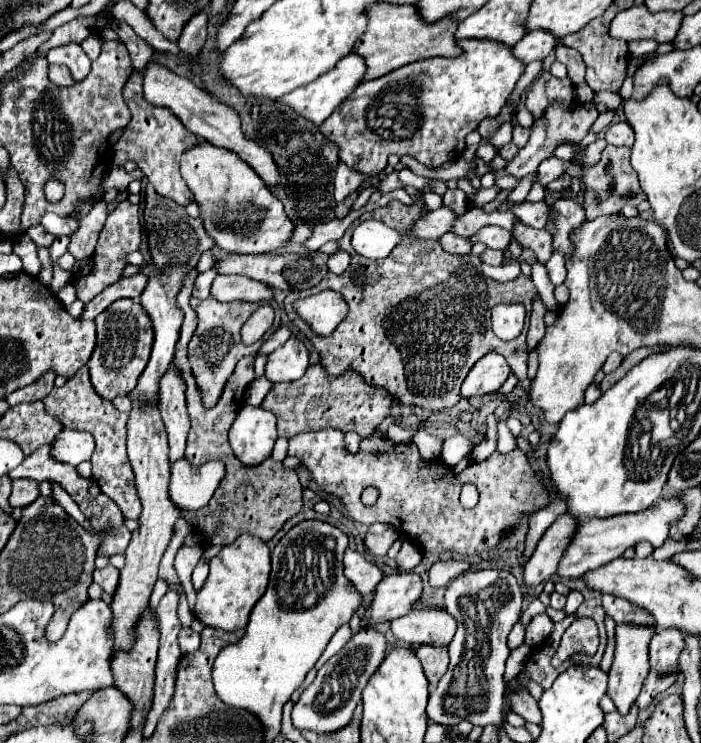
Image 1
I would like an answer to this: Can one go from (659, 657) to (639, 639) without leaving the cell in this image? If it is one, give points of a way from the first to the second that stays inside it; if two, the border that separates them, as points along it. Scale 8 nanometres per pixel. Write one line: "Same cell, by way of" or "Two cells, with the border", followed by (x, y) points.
Two cells, with the border (635, 704), (650, 672), (649, 646), (652, 637), (656, 635), (658, 629)

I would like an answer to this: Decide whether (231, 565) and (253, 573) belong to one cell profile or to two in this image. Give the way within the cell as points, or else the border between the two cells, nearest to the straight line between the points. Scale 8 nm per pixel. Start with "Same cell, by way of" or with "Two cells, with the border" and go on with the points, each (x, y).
Same cell, by way of (249, 576)

